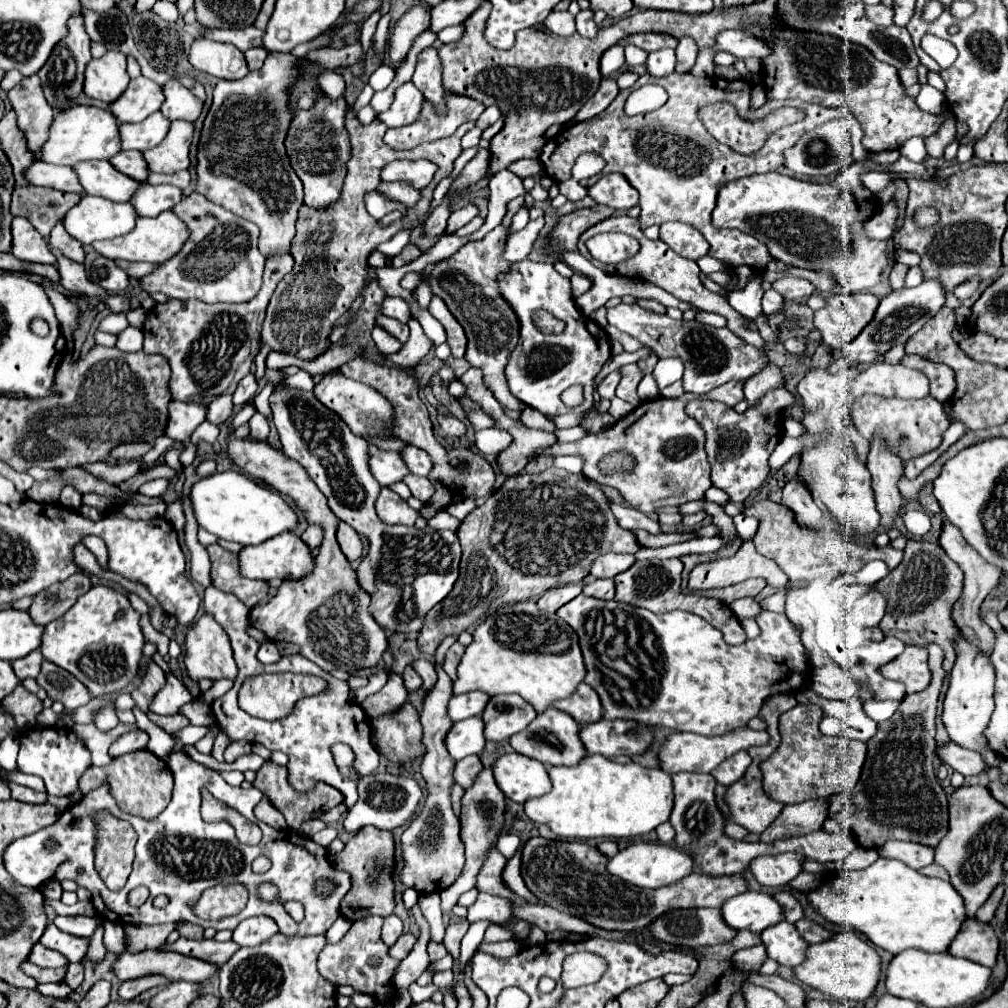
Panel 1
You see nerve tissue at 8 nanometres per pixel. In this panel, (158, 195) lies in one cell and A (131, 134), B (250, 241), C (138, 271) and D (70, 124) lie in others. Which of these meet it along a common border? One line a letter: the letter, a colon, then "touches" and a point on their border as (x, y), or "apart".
A: apart
B: touches (178, 202)
C: apart
D: apart

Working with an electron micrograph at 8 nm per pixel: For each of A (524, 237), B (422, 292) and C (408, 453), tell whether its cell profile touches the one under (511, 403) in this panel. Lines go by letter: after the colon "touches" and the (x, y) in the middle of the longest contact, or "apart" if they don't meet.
A: touches (502, 253)
B: touches (428, 286)
C: apart

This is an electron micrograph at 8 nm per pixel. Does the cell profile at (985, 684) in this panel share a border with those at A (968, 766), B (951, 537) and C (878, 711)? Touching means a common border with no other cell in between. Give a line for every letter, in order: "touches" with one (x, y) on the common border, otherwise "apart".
A: touches (973, 750)
B: touches (973, 646)
C: apart

